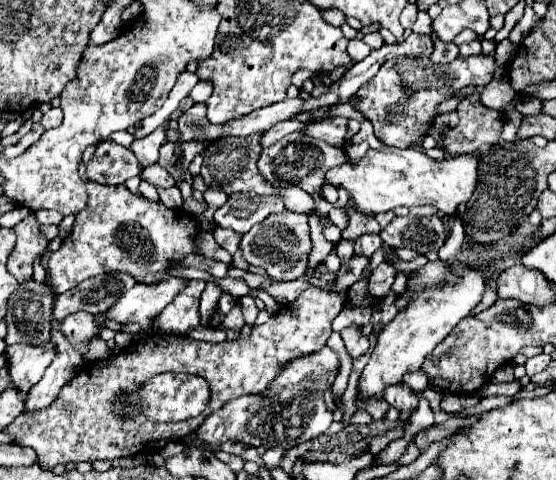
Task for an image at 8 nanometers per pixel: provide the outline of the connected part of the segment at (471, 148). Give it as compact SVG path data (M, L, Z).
M476 92L466 96L456 110L460 118L458 126L448 128L442 136L442 148L446 154L470 154L496 146L502 140L502 112L486 108Z

